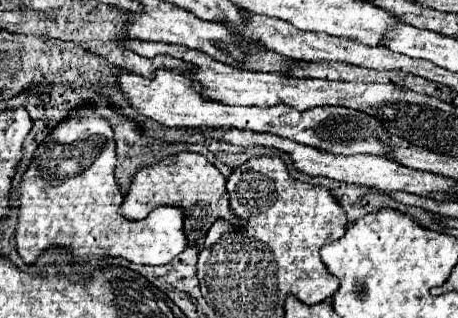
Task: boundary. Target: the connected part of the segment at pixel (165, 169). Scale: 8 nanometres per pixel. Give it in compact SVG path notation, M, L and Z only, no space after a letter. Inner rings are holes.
M181 153L169 159L163 159L161 163L155 163L151 167L145 167L135 173L129 193L125 195L123 205L119 207L119 215L131 221L141 221L145 219L155 207L181 207L185 221L185 237L189 245L203 245L205 233L211 229L211 225L217 219L223 219L231 223L233 227L245 227L245 221L237 219L229 211L229 193L225 189L225 179L219 173L215 165L211 165L203 155L199 153Z

